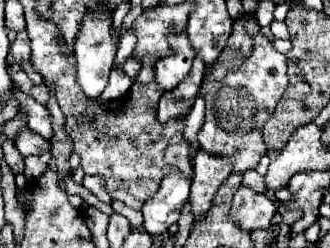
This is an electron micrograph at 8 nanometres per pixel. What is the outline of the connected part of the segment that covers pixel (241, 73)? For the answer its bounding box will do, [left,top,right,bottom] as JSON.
[198,18,288,172]

